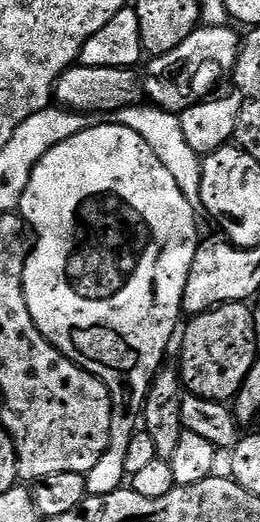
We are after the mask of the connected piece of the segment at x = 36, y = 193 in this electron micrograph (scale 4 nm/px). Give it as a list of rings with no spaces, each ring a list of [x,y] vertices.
[[[109,124],[109,126],[89,125],[78,136],[70,136],[70,140],[62,140],[34,168],[34,172],[26,184],[25,194],[21,198],[19,213],[25,223],[30,227],[30,234],[36,237],[36,243],[31,243],[28,259],[24,261],[24,295],[26,296],[26,308],[30,308],[30,316],[34,324],[42,332],[46,341],[60,350],[68,357],[75,366],[80,366],[86,372],[90,372],[94,377],[100,378],[102,384],[106,384],[108,395],[112,401],[112,419],[110,420],[110,444],[106,452],[102,452],[102,460],[90,468],[90,472],[84,475],[85,488],[87,493],[93,498],[105,498],[110,492],[121,489],[129,477],[126,472],[126,451],[130,449],[130,440],[138,433],[138,427],[142,422],[144,405],[147,394],[151,391],[153,378],[165,365],[164,353],[168,350],[168,345],[173,342],[178,334],[178,327],[181,325],[182,307],[184,305],[184,289],[186,280],[190,276],[190,268],[194,264],[196,247],[202,241],[200,230],[196,227],[197,207],[182,196],[182,188],[166,172],[166,164],[154,156],[154,151],[150,149],[150,144],[138,136],[138,132],[130,132],[130,128]]]

